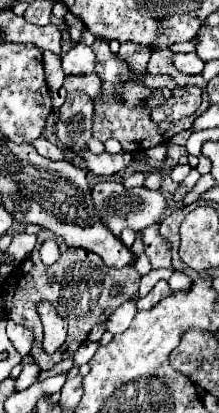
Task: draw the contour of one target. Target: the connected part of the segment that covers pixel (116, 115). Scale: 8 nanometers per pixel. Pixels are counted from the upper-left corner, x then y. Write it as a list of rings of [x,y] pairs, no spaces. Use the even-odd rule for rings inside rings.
[[[97,40],[93,44],[93,52],[97,54],[95,72],[101,78],[101,94],[95,98],[97,104],[95,104],[95,116],[93,116],[93,136],[97,140],[107,142],[109,138],[115,138],[121,142],[125,152],[141,152],[157,144],[169,142],[171,136],[183,128],[187,130],[191,128],[191,126],[183,126],[183,122],[181,124],[179,122],[153,124],[149,118],[149,112],[157,101],[152,97],[152,91],[143,86],[139,80],[133,80],[133,76],[129,78],[129,66],[109,50],[107,40]],[[142,100],[147,100],[145,106],[141,106]]]

